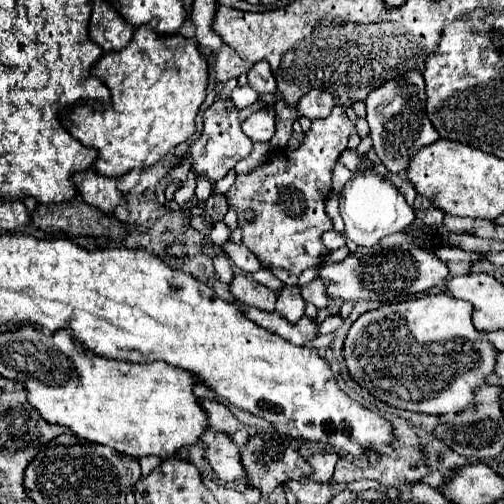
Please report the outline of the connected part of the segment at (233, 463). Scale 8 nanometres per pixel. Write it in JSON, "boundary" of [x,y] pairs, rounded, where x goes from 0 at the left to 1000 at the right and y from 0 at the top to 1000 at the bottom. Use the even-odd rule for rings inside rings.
{"boundary":[[[431,859],[423,879],[411,883],[407,907],[419,919],[431,946],[446,958],[462,958],[474,950],[486,950],[486,935],[478,931],[478,891],[454,871],[450,863]]]}

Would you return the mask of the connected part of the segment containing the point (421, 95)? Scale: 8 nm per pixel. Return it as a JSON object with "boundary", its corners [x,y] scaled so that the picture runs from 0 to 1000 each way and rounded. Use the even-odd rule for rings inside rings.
{"boundary":[[[831,141],[804,145],[800,153],[788,153],[756,169],[748,181],[736,181],[724,196],[724,208],[728,208],[724,236],[736,256],[732,272],[740,276],[740,292],[752,315],[776,343],[804,339],[835,292],[855,288],[859,280],[871,276],[867,256],[843,228],[843,157]]]}

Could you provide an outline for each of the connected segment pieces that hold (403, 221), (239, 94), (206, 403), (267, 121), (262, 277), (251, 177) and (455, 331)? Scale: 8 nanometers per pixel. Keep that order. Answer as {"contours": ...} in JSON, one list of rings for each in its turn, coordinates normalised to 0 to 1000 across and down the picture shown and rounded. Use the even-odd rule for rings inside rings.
{"contours":[[[[712,339],[673,383],[673,419],[685,438],[685,466],[716,490],[740,490],[768,466],[812,450],[827,427],[788,371],[744,339]]],[[[494,169],[466,173],[462,185],[458,185],[458,200],[462,200],[474,216],[486,216],[486,212],[502,208],[510,196],[514,196],[514,185],[510,185],[502,173],[494,173]]],[[[399,792],[399,808],[411,819],[411,839],[415,851],[427,855],[446,855],[450,863],[458,863],[466,871],[466,879],[474,887],[482,887],[486,879],[494,879],[494,871],[502,867],[490,851],[486,839],[478,839],[446,804],[438,804],[427,792]]],[[[514,216],[482,240],[482,264],[498,280],[534,280],[546,264],[546,220]]],[[[518,534],[518,538],[502,542],[502,554],[506,554],[510,562],[522,562],[526,569],[534,569],[534,573],[542,573],[542,577],[554,577],[554,573],[562,569],[562,562],[538,542],[538,534]]],[[[661,212],[653,232],[621,240],[593,296],[546,296],[518,331],[490,347],[470,347],[446,391],[470,419],[482,482],[526,526],[565,534],[589,550],[609,530],[633,526],[633,510],[649,502],[637,466],[661,454],[661,438],[645,423],[645,395],[657,383],[657,339],[673,308],[688,296],[688,272],[700,264],[704,248],[688,236],[681,212]],[[486,419],[502,419],[498,438],[486,435]]],[[[871,581],[764,605],[716,625],[688,661],[681,704],[696,748],[748,792],[792,812],[907,823],[923,815],[923,808],[938,808],[938,784],[946,768],[966,760],[966,744],[982,736],[990,700],[978,692],[978,681],[970,681],[966,661],[942,657],[938,605],[899,593],[891,581]]]]}

